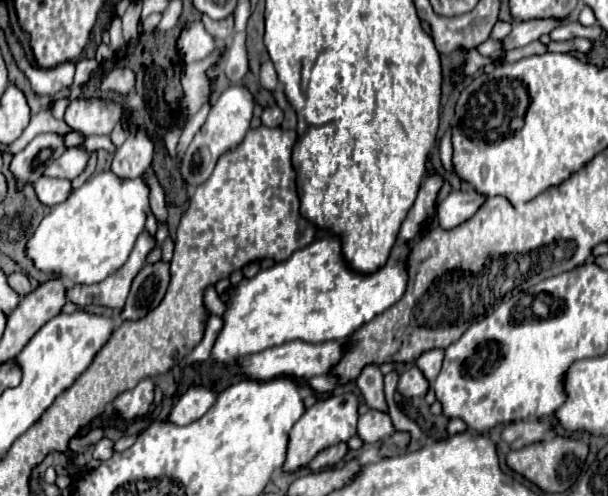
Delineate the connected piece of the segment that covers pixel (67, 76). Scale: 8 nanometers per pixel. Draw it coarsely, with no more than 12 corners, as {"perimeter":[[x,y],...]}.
{"perimeter":[[74,62],[50,70],[31,65],[25,76],[38,96],[72,88]]}

